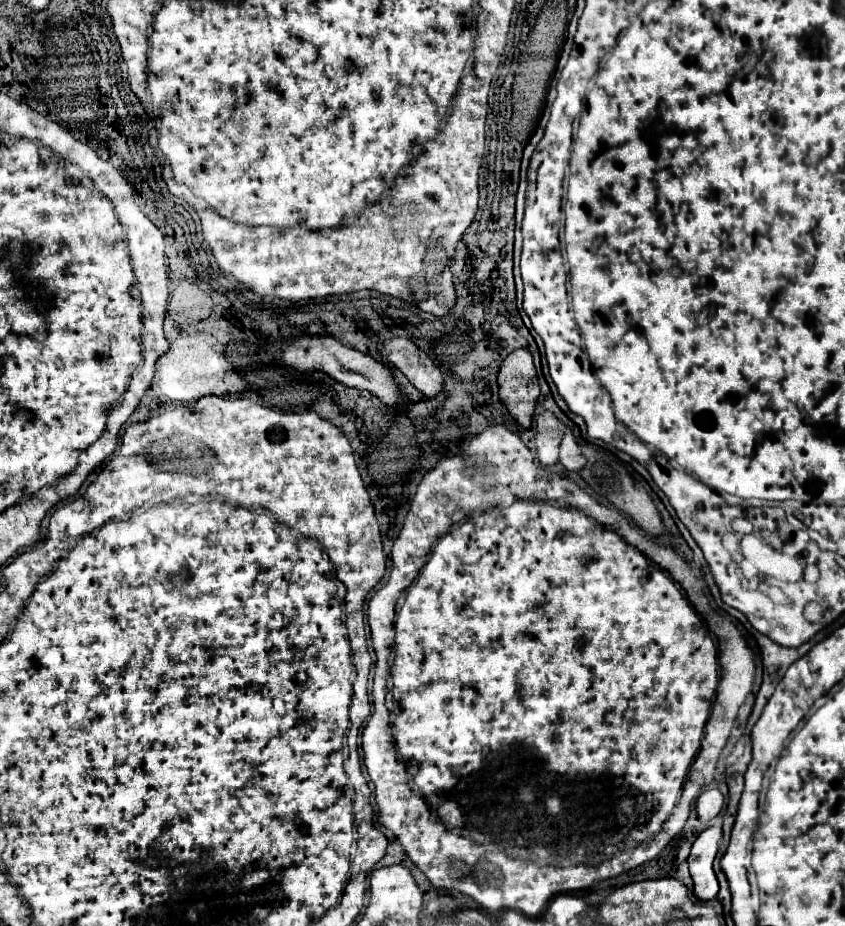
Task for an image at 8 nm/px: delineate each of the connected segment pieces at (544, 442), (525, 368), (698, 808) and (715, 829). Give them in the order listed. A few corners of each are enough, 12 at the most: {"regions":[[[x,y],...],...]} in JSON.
{"regions":[[[543,410],[537,416],[537,456],[543,466],[559,462],[567,426]],[[509,354],[499,370],[499,398],[531,428],[539,398],[533,358]],[[705,790],[695,804],[701,822],[709,822],[723,808],[723,794]],[[721,826],[699,834],[689,854],[693,894],[707,902],[719,892],[713,860]]]}

